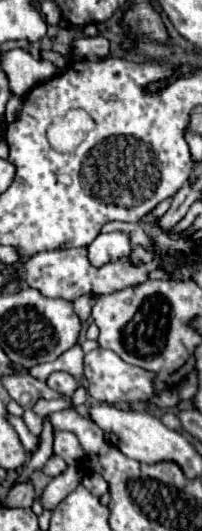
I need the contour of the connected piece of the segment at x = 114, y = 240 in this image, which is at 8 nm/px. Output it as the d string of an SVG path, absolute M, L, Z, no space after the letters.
M124 232L114 234L98 234L92 244L88 244L88 260L92 266L104 266L108 262L116 262L128 256L132 250L130 238Z

